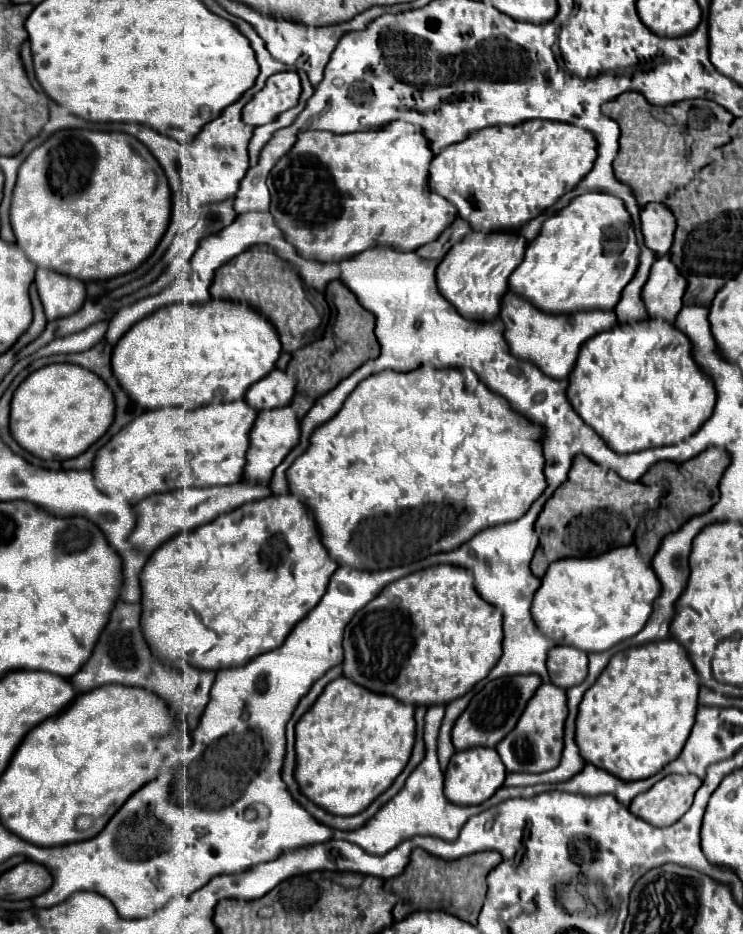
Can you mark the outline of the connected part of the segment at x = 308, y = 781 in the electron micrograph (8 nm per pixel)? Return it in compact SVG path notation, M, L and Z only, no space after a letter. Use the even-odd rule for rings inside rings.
M346 677L328 683L316 703L296 723L296 769L294 779L300 791L320 809L350 817L362 813L382 795L408 763L414 745L414 707L386 695L374 695Z

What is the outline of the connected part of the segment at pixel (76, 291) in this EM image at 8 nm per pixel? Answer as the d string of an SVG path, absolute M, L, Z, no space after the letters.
M38 269L34 283L38 287L48 321L68 317L84 305L86 285L78 283L78 279L48 269Z

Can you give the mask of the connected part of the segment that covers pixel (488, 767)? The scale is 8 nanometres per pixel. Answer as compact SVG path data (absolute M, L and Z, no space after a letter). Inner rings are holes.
M474 747L466 751L458 751L452 755L446 773L444 773L444 795L454 805L480 805L494 795L496 789L502 787L506 769L494 749Z

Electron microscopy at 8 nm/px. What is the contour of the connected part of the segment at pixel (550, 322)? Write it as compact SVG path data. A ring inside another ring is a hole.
M506 293L500 307L500 319L504 323L504 339L514 357L520 357L528 363L534 363L550 375L552 379L566 379L572 371L578 349L590 337L608 331L616 325L614 311L580 311L578 315L542 315L534 305L526 303L514 293Z

